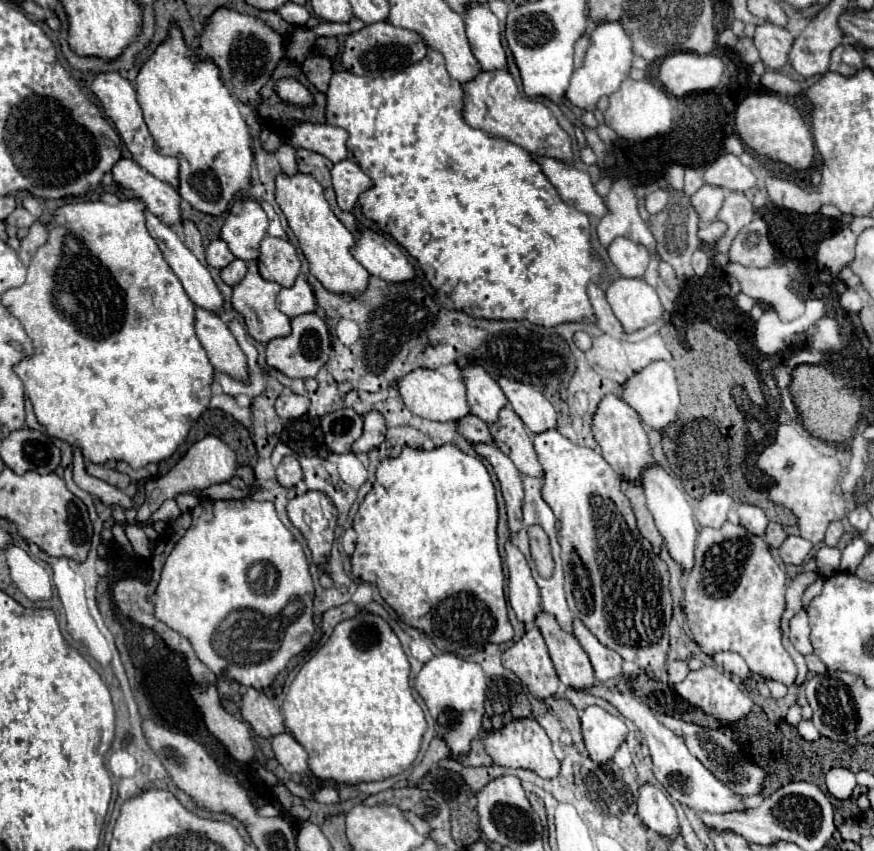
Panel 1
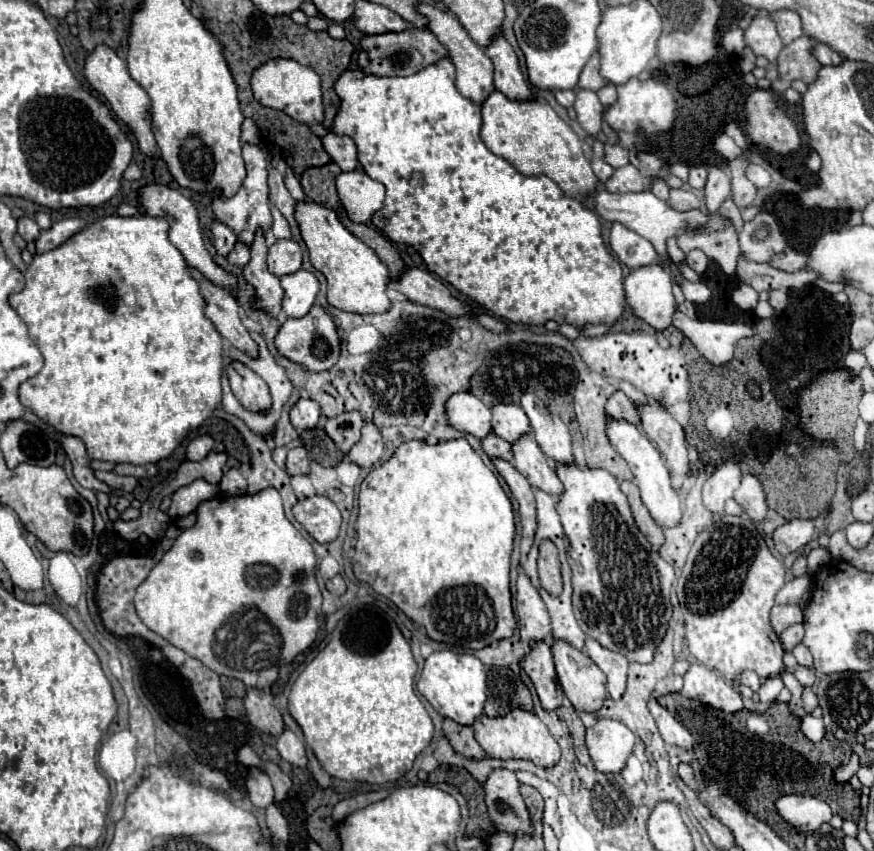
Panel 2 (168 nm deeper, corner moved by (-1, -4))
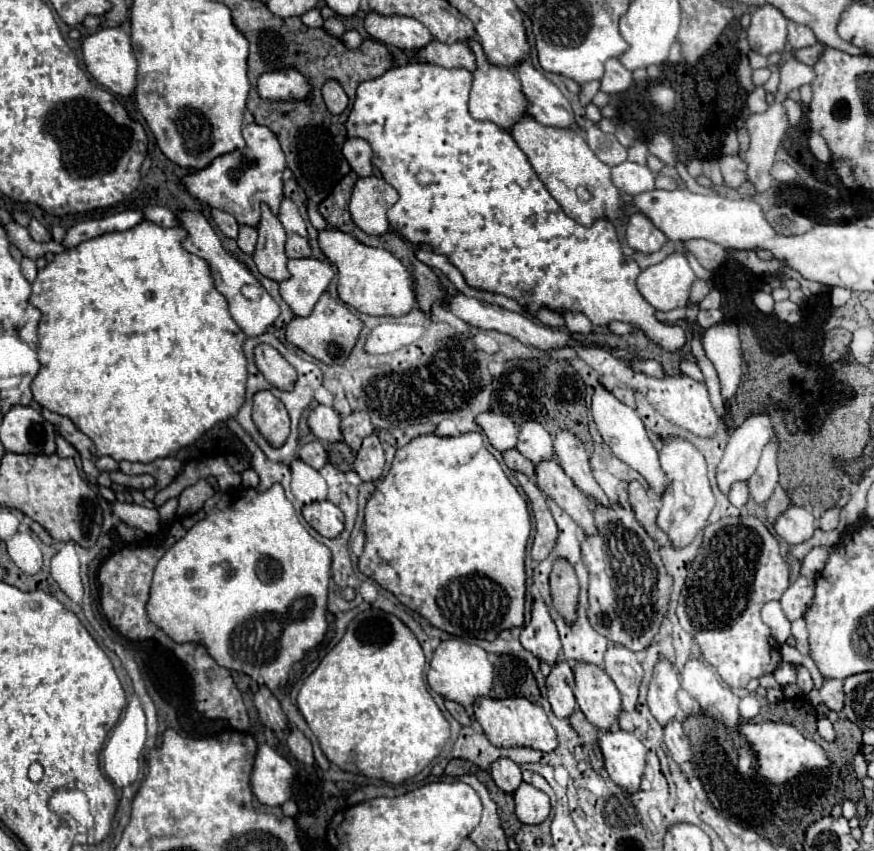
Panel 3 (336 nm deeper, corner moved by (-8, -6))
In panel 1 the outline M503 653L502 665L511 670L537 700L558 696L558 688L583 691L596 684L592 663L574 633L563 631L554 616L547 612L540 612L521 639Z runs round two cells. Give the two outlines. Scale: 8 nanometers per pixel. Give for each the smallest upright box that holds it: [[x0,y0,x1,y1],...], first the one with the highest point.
[[534,612,596,691],[502,625,562,701]]

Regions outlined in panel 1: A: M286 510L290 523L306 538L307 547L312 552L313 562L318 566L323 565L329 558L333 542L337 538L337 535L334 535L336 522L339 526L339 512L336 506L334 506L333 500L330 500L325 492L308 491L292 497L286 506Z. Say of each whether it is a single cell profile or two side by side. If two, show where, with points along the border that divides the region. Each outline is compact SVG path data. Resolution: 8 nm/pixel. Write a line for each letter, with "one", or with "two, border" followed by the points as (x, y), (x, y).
A: one

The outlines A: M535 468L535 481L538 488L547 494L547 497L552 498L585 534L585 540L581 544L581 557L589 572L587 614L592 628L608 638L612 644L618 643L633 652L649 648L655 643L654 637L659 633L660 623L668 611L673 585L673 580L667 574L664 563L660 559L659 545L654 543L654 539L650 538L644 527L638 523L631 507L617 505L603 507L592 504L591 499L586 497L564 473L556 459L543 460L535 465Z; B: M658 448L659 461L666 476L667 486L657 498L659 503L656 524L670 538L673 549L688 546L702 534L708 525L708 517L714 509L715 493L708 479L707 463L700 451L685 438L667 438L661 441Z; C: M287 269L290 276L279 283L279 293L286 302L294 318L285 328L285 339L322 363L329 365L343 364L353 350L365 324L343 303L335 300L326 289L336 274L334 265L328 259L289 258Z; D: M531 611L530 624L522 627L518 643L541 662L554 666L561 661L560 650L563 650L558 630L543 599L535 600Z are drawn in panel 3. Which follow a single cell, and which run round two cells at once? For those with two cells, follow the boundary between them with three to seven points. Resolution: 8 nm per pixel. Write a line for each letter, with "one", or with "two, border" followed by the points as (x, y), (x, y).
A: two, border (594, 504), (592, 513), (598, 530), (592, 535), (585, 536)
B: one
C: two, border (325, 291), (307, 315), (295, 315)
D: one

